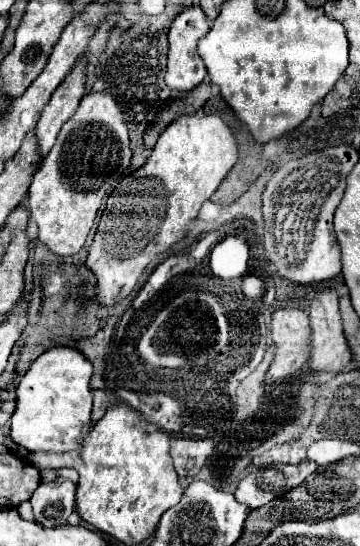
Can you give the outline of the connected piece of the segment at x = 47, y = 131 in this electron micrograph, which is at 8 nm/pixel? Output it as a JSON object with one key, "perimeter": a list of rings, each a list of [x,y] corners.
{"perimeter":[[[81,57],[73,65],[71,73],[65,77],[61,87],[57,87],[57,91],[53,93],[49,103],[45,105],[41,119],[35,127],[39,151],[43,157],[55,143],[55,137],[57,137],[59,129],[63,127],[63,123],[77,111],[77,105],[85,95],[85,77],[87,77],[87,61]]]}

